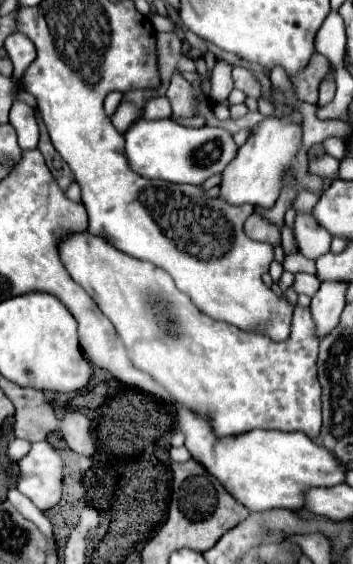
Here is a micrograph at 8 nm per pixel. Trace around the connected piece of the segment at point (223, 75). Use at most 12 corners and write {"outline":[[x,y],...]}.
{"outline":[[218,60],[212,70],[210,106],[232,92],[232,66]]}

